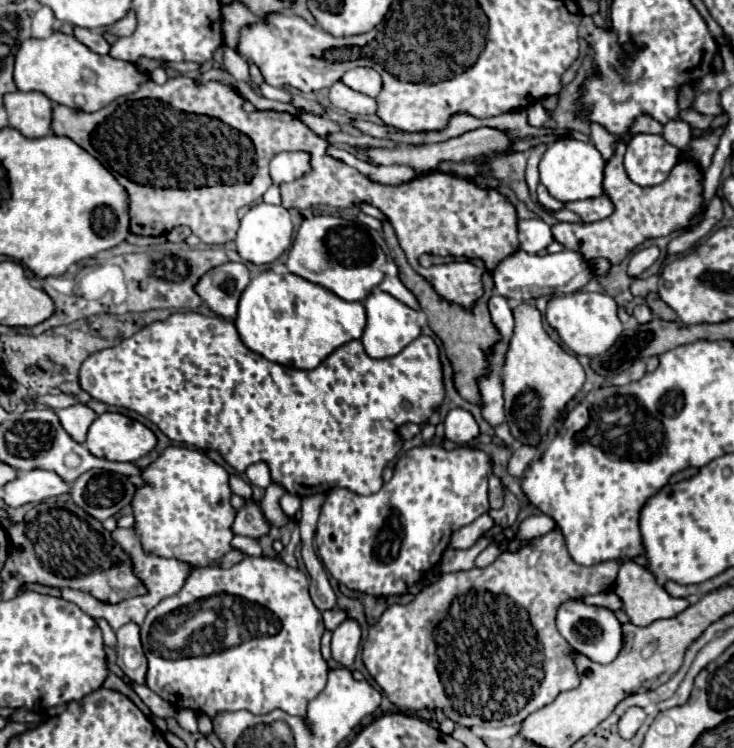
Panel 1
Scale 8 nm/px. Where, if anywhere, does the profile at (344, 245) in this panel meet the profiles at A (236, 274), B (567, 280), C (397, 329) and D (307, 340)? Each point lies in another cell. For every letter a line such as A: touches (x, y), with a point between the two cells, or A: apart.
A: apart
B: apart
C: touches (370, 293)
D: touches (323, 287)

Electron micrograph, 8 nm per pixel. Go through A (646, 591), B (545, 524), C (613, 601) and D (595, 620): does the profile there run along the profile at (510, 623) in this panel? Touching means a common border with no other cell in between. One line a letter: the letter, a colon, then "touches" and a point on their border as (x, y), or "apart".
A: touches (616, 575)
B: touches (541, 535)
C: touches (596, 593)
D: touches (556, 627)

